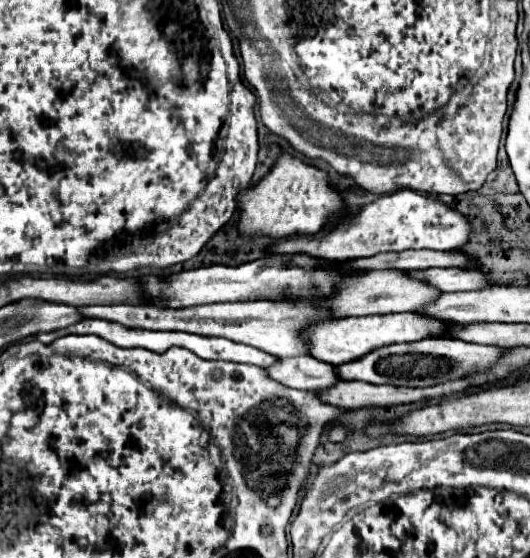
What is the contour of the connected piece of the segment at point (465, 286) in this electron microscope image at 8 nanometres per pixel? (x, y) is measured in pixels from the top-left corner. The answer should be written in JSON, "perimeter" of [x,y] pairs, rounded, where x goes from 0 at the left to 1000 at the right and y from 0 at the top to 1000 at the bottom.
{"perimeter":[[[806,480],[768,487],[791,505],[825,516],[828,523],[862,523],[862,520],[908,520],[923,516],[923,498],[900,484],[874,480]]]}

